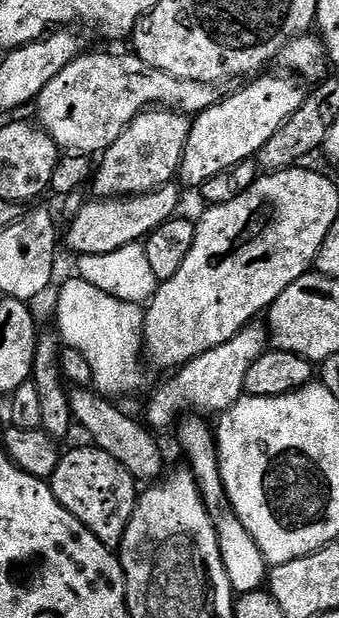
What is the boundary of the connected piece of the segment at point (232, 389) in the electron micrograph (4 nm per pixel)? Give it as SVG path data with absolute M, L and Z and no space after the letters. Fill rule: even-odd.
M248 325L239 331L225 345L189 360L174 372L175 375L151 399L152 428L167 427L175 417L175 412L184 405L191 405L205 411L226 413L238 399L244 398L245 373L249 365L264 353L267 335L262 326Z

